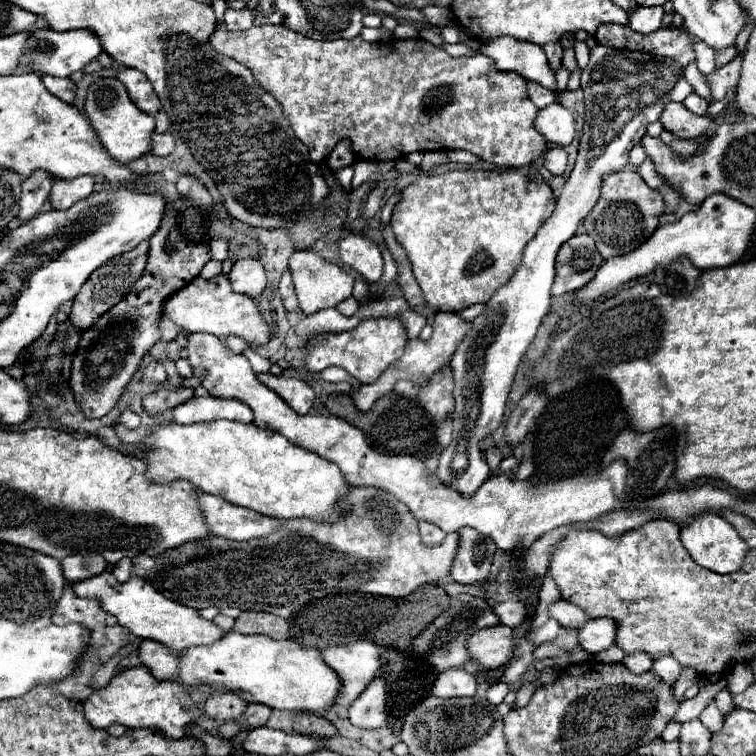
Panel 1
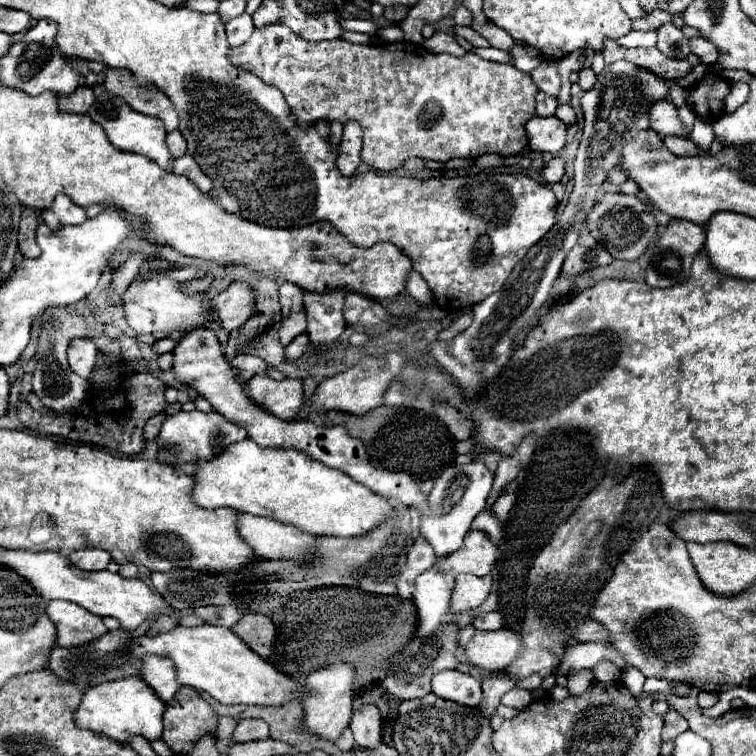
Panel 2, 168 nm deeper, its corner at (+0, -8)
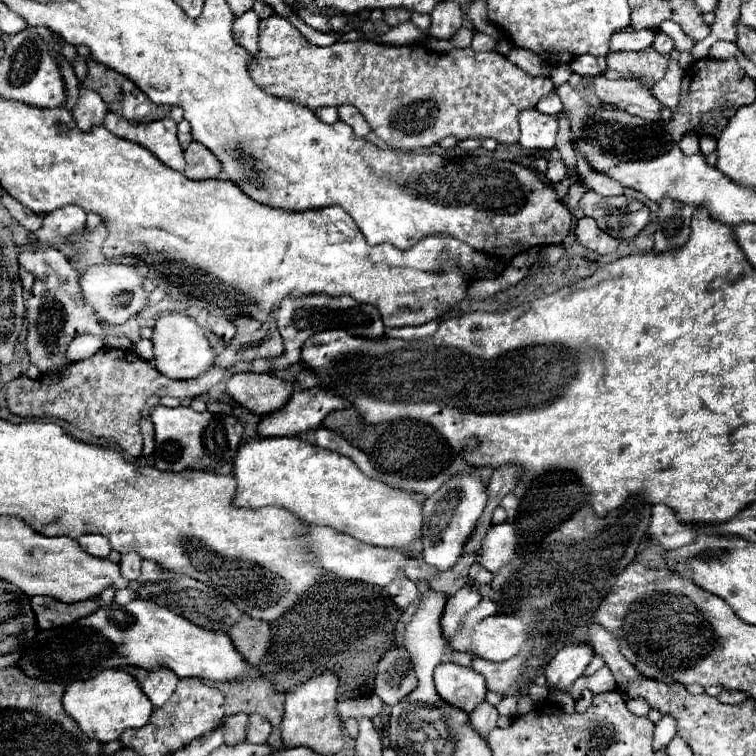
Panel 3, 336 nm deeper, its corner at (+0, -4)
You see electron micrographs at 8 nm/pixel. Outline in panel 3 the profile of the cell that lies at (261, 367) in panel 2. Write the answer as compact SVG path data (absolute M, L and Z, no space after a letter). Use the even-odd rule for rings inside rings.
M102 348L92 358L82 362L72 362L66 370L66 378L62 382L50 382L50 378L30 380L28 376L18 376L6 386L6 402L12 414L22 418L62 418L64 422L86 430L94 436L102 436L106 440L116 442L128 454L140 456L142 452L142 436L140 436L140 418L146 406L146 400L156 396L176 396L176 398L196 398L204 394L208 388L218 384L228 370L216 366L210 374L196 378L194 382L172 380L152 368L150 362L136 356L132 350L114 350Z

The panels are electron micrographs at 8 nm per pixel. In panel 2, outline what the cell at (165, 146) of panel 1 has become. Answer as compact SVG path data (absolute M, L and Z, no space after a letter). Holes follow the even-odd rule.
M180 130L170 132L168 138L166 138L166 142L168 142L168 148L170 148L170 152L172 152L174 158L180 158L182 154L186 154L186 140L182 138Z

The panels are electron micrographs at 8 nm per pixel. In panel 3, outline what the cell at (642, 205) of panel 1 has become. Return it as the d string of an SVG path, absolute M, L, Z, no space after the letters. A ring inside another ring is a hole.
M588 190L580 200L580 210L584 216L594 218L600 230L624 242L630 242L644 228L634 222L626 222L628 206L628 196L600 196L594 190Z

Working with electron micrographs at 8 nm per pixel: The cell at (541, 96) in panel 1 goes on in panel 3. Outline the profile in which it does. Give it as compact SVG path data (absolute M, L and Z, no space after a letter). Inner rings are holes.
M550 92L550 94L546 94L546 96L540 98L540 102L536 104L536 108L540 112L544 112L544 114L556 114L556 112L562 110L562 102L560 102L560 98L554 92Z

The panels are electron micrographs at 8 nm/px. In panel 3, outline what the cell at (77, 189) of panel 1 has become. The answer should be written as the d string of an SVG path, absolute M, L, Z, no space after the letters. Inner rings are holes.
M62 206L52 214L44 216L44 226L38 232L30 234L30 240L56 244L66 236L82 230L86 224L86 212L78 206Z

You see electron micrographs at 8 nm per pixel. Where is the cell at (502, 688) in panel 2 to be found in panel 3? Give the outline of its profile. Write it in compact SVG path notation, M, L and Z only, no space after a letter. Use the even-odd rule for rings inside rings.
M482 700L482 704L478 704L474 708L474 712L470 714L472 716L472 726L482 732L484 736L488 736L488 732L492 728L496 728L496 718L498 718L498 712L492 704L488 704L486 700Z

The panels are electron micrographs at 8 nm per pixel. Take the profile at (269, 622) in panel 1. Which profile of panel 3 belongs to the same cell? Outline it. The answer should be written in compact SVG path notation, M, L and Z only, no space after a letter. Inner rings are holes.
M244 614L230 628L230 638L232 638L234 646L238 648L238 652L252 666L256 666L270 644L270 624L264 620L254 620Z

